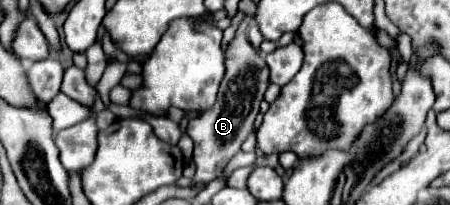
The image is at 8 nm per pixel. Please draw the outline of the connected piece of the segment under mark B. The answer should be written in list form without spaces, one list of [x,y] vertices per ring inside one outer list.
[[[239,29],[233,37],[233,41],[225,49],[225,75],[219,85],[217,101],[211,109],[201,111],[197,117],[189,119],[187,135],[195,143],[193,161],[197,165],[197,173],[193,177],[193,183],[209,183],[211,179],[217,179],[229,159],[241,149],[241,143],[245,137],[253,131],[253,121],[259,113],[259,103],[263,101],[263,93],[269,85],[269,67],[265,63],[265,57],[259,49],[255,49],[245,29]]]

